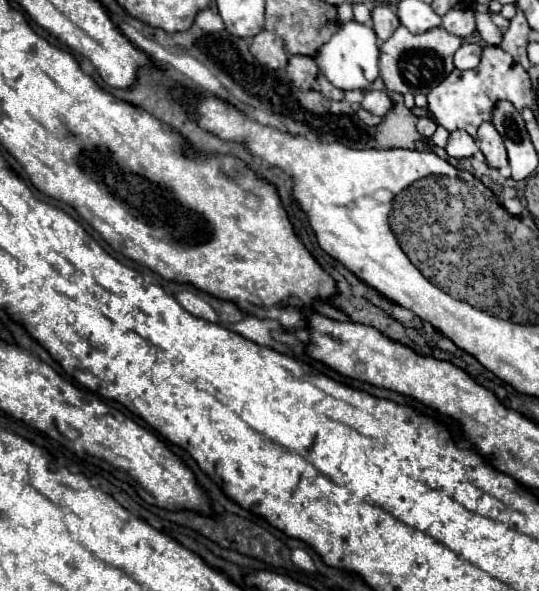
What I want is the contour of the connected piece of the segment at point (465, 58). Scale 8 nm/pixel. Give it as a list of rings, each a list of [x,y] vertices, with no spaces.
[[[464,42],[458,52],[454,54],[454,66],[460,70],[470,70],[476,68],[482,56],[482,46],[480,44],[472,44],[472,42]]]

